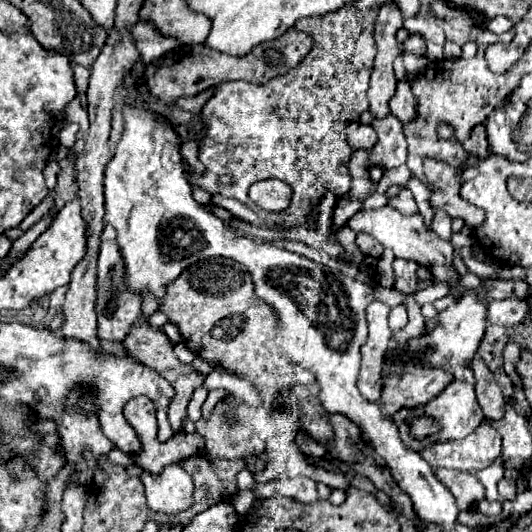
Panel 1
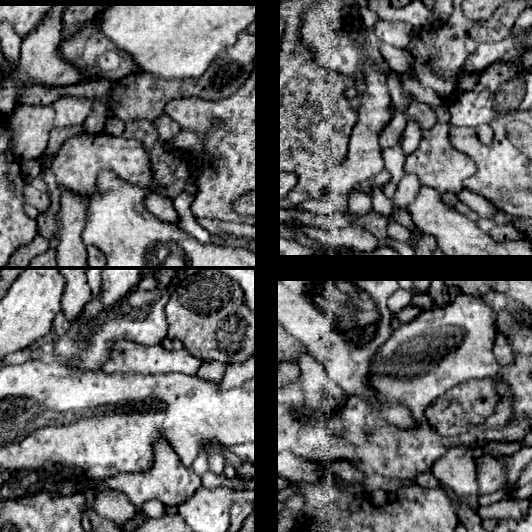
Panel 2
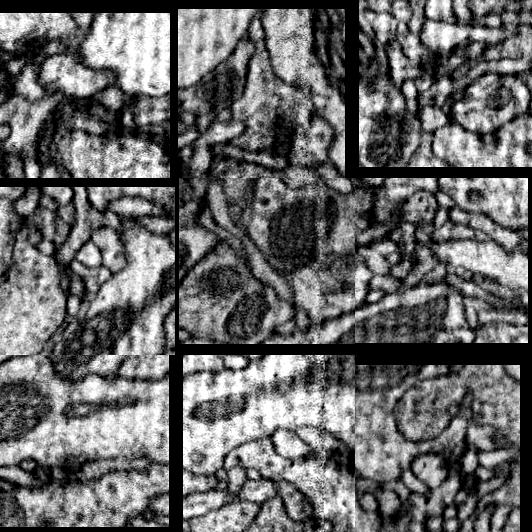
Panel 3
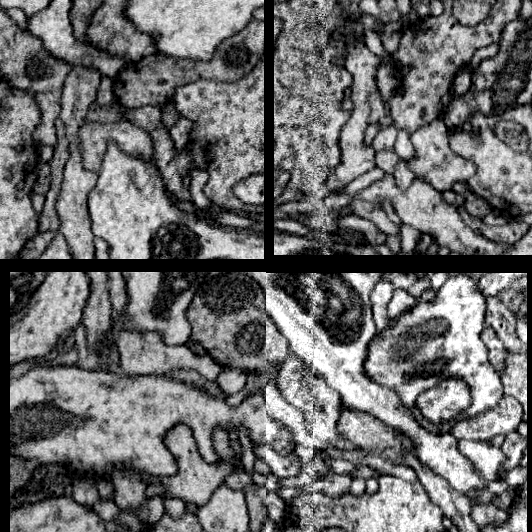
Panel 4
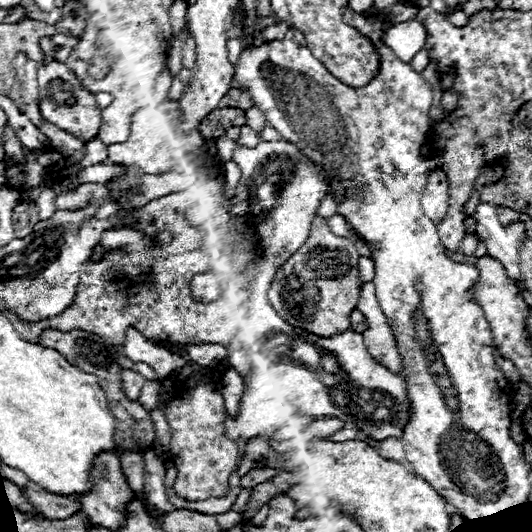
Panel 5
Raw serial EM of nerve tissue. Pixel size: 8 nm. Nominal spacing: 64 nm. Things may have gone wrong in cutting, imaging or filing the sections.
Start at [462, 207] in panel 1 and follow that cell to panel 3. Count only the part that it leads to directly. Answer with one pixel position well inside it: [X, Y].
[289, 225]

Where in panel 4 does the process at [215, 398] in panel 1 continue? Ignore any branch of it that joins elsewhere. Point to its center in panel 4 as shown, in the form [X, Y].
[248, 450]

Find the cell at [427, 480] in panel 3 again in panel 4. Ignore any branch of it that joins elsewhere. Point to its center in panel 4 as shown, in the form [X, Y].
[129, 206]

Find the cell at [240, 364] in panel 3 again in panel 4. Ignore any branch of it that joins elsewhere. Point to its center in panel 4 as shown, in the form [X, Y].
[232, 381]

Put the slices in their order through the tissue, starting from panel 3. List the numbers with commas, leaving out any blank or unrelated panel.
3, 5, 2, 4, 1

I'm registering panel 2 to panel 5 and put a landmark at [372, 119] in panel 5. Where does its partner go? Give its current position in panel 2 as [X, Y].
[385, 421]

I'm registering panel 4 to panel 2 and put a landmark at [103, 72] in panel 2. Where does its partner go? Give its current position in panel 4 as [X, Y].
[112, 59]

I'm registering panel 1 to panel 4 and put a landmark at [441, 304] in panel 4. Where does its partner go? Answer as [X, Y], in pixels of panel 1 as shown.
[438, 328]

